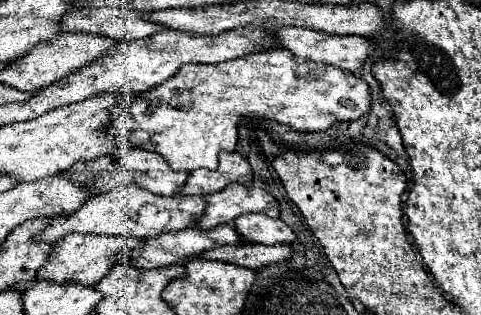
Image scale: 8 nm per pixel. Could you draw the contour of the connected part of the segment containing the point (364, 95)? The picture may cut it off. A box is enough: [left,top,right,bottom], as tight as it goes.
[105,48,371,172]

